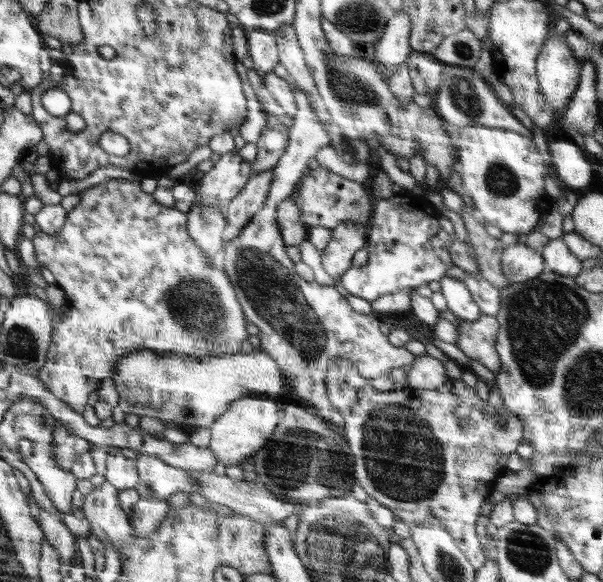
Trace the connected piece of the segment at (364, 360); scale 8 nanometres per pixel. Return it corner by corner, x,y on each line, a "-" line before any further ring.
297,84
294,103
297,112
293,126
288,129
288,145
273,168
267,200
241,231
225,239
217,258
217,269
225,270
234,285
246,320
259,327
257,337
261,341
261,351
268,353
280,365
288,380
289,393
301,397
301,403
306,406
311,403
319,417
323,417
334,431
343,433
344,417
328,397
327,371
332,361
337,358
349,360
358,366
361,376
372,380
413,363
416,356
387,341
379,331
375,314
357,313
335,286
322,286
315,280
305,281
296,273
294,262
285,252
287,245
275,213
285,199
291,197
316,153
322,147
332,145
320,117
313,107
309,107
307,95

